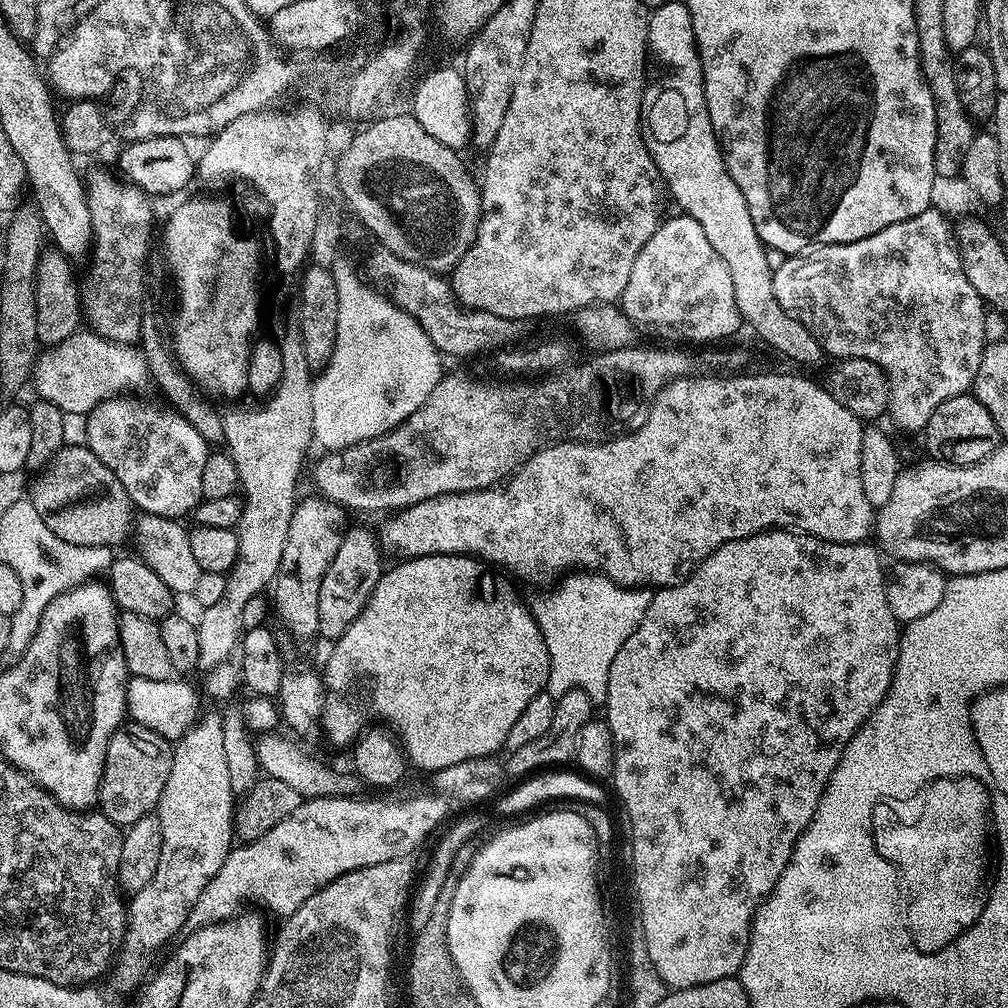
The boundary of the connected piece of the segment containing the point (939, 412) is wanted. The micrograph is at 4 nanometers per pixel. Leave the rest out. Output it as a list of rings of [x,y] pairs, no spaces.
[[[965,394],[946,398],[942,406],[930,414],[930,422],[922,429],[924,444],[933,461],[942,464],[976,464],[982,458],[994,454],[994,450],[1002,442],[1002,437],[994,418],[990,418],[990,410],[978,402],[974,394]]]

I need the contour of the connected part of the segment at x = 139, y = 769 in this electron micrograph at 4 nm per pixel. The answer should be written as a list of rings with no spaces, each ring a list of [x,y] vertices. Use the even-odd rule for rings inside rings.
[[[131,722],[121,724],[106,746],[106,762],[100,779],[99,811],[110,818],[110,822],[121,826],[153,815],[162,798],[166,778],[170,778],[172,750],[169,740],[154,734],[154,730]]]

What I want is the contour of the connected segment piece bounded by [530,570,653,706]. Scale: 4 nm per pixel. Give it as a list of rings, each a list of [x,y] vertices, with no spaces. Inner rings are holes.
[[[587,570],[573,571],[564,578],[548,597],[540,596],[530,604],[550,658],[546,691],[555,698],[566,694],[566,690],[580,688],[593,705],[600,706],[608,693],[610,662],[614,662],[614,654],[622,650],[622,642],[638,630],[638,622],[642,622],[642,614],[646,614],[646,606],[652,601],[653,589],[648,586],[626,588]]]

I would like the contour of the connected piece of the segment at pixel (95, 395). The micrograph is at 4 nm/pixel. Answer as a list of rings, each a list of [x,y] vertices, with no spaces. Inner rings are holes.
[[[81,330],[75,332],[64,344],[39,353],[34,369],[34,384],[41,401],[52,404],[61,412],[70,414],[87,414],[92,412],[100,403],[123,397],[126,392],[136,392],[144,383],[148,384],[148,362],[143,351],[131,344],[119,344],[102,338],[97,332]]]

